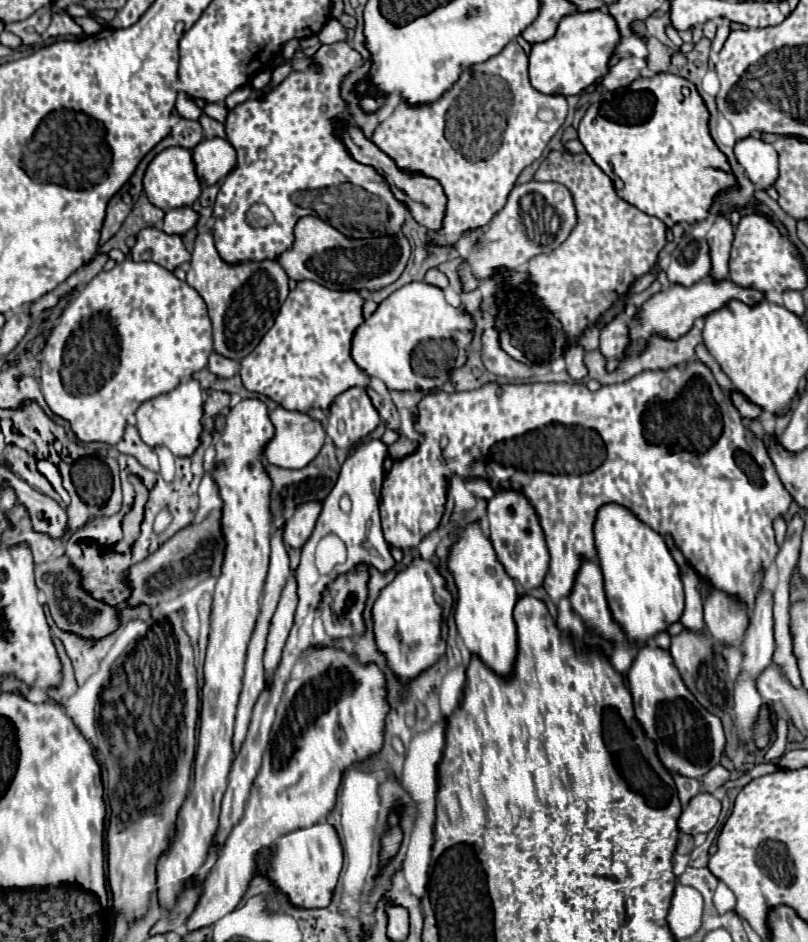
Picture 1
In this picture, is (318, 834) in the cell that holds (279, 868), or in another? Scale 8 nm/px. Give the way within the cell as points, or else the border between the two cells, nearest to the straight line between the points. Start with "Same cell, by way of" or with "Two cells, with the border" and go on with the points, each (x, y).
Same cell, by way of (299, 849)

